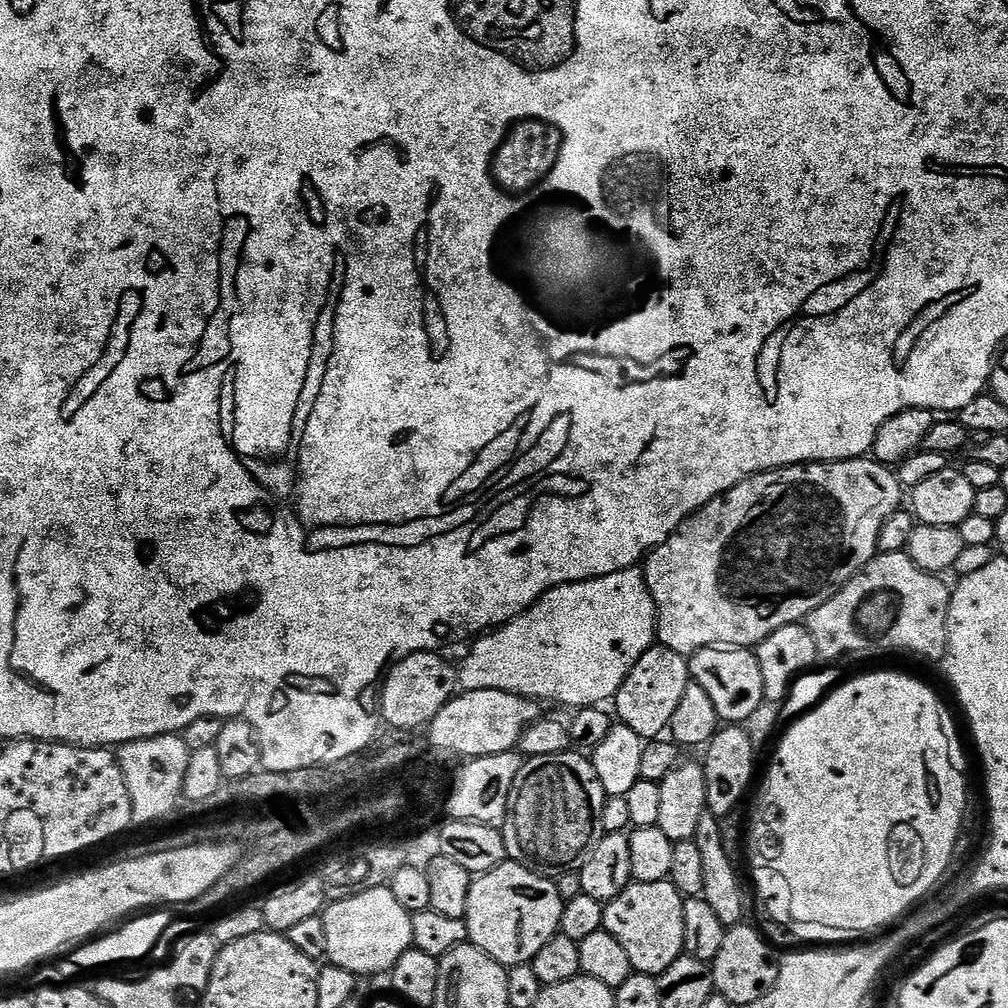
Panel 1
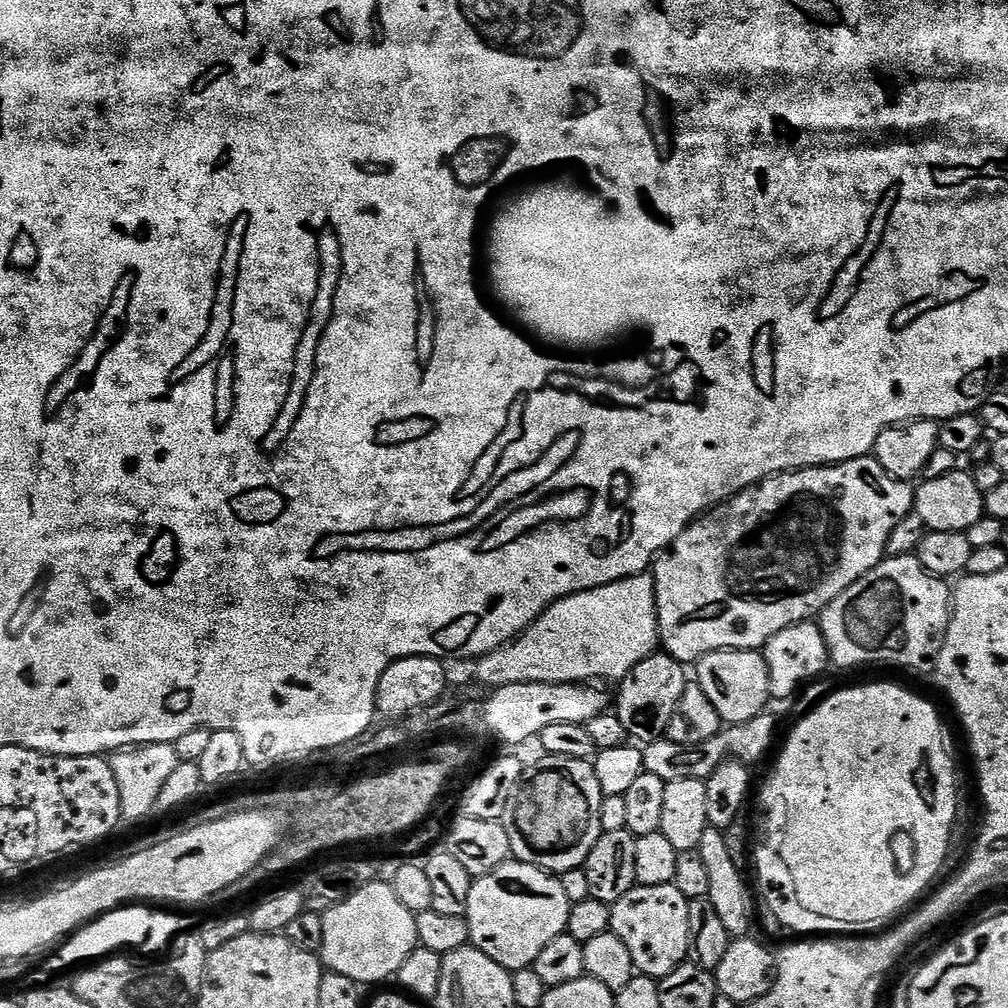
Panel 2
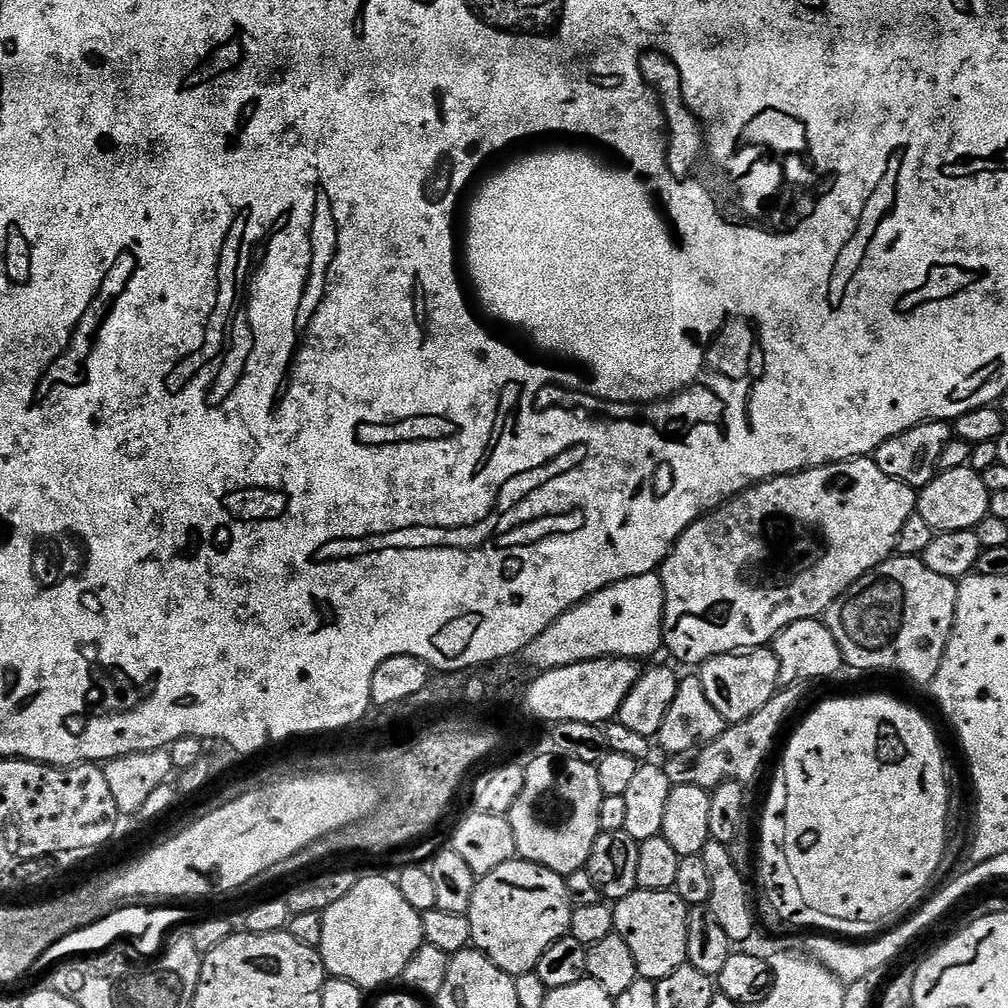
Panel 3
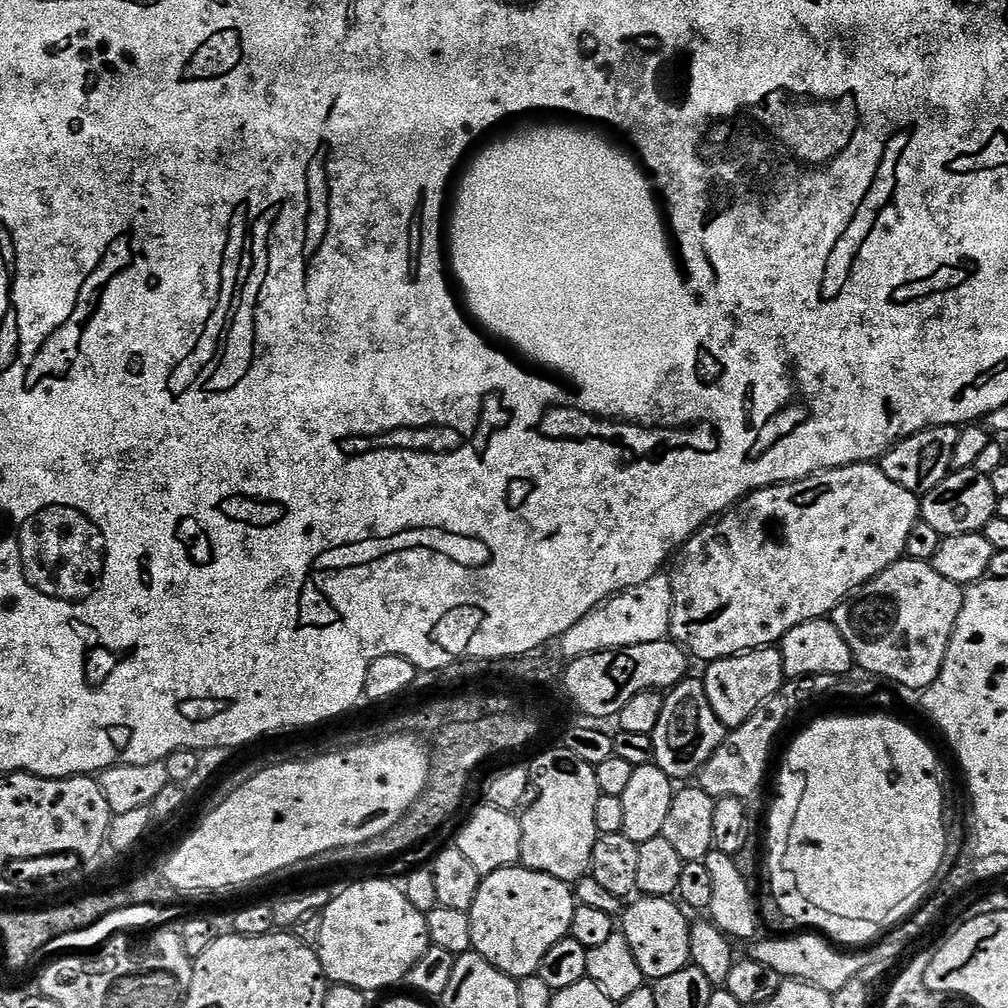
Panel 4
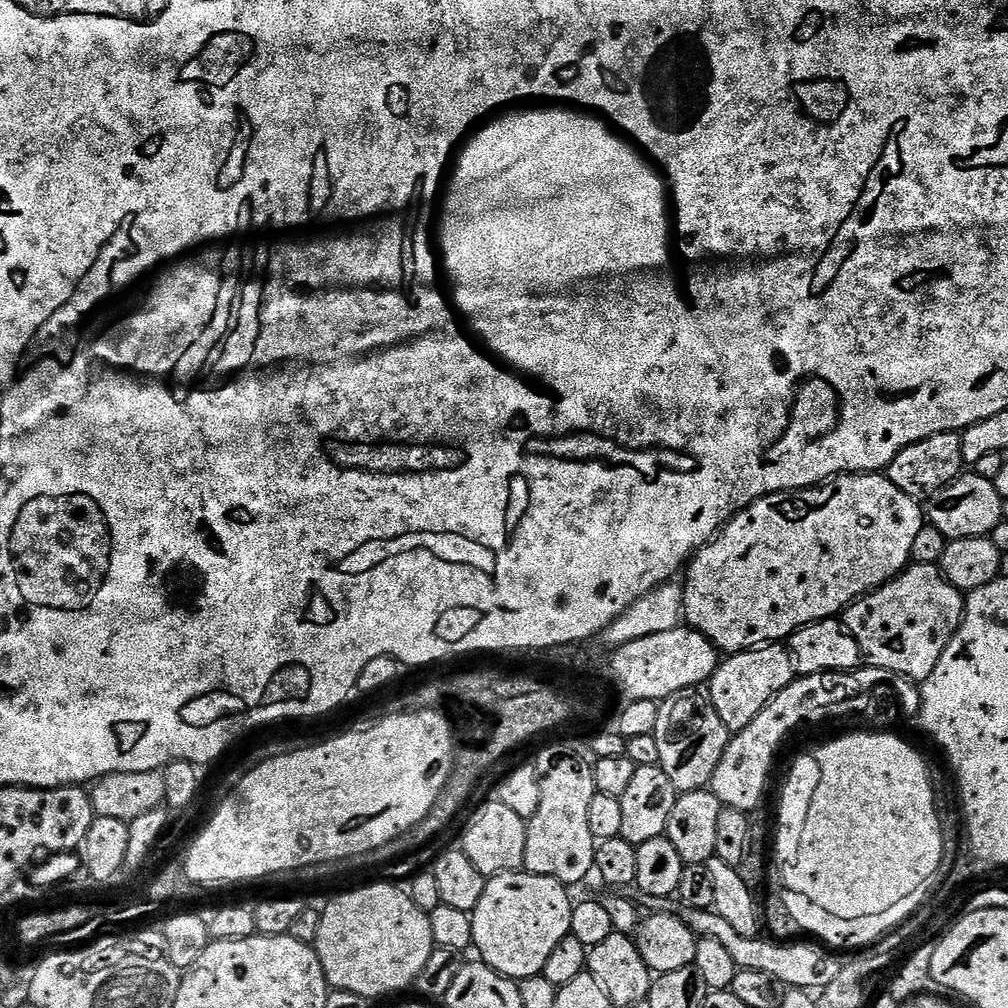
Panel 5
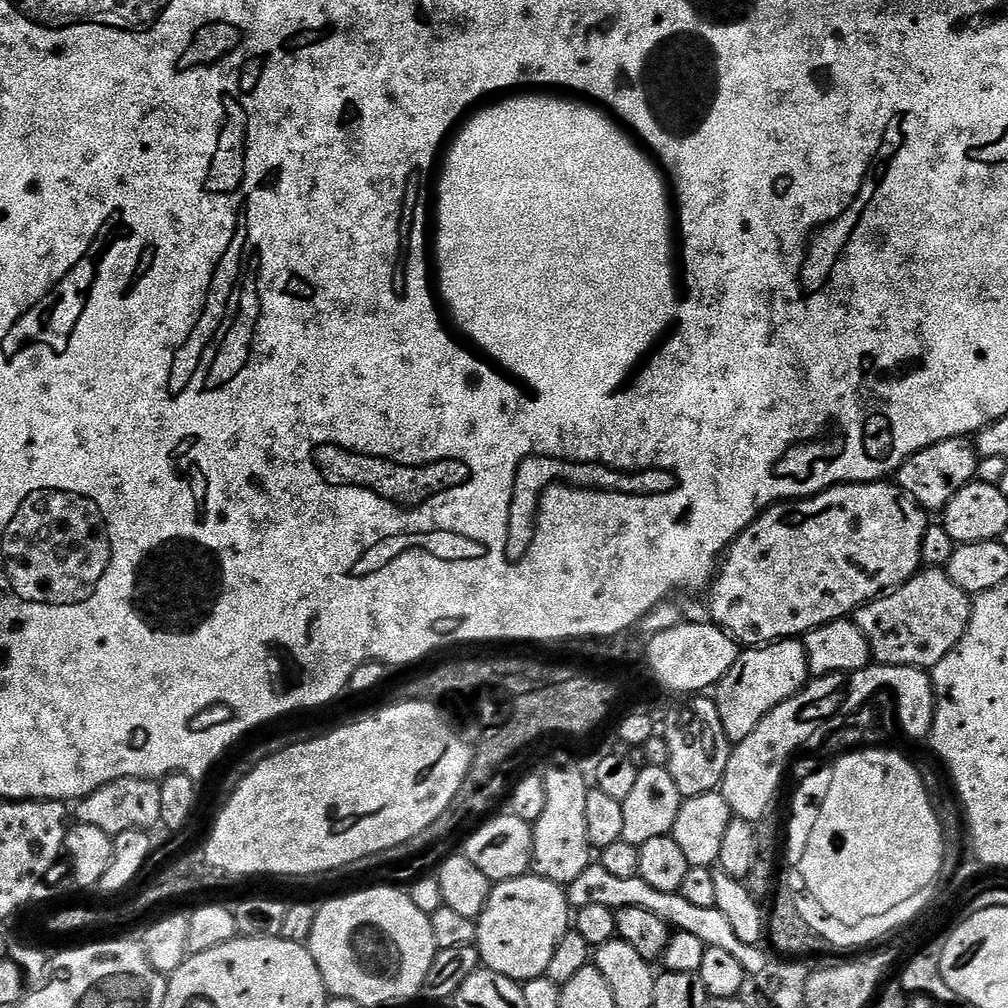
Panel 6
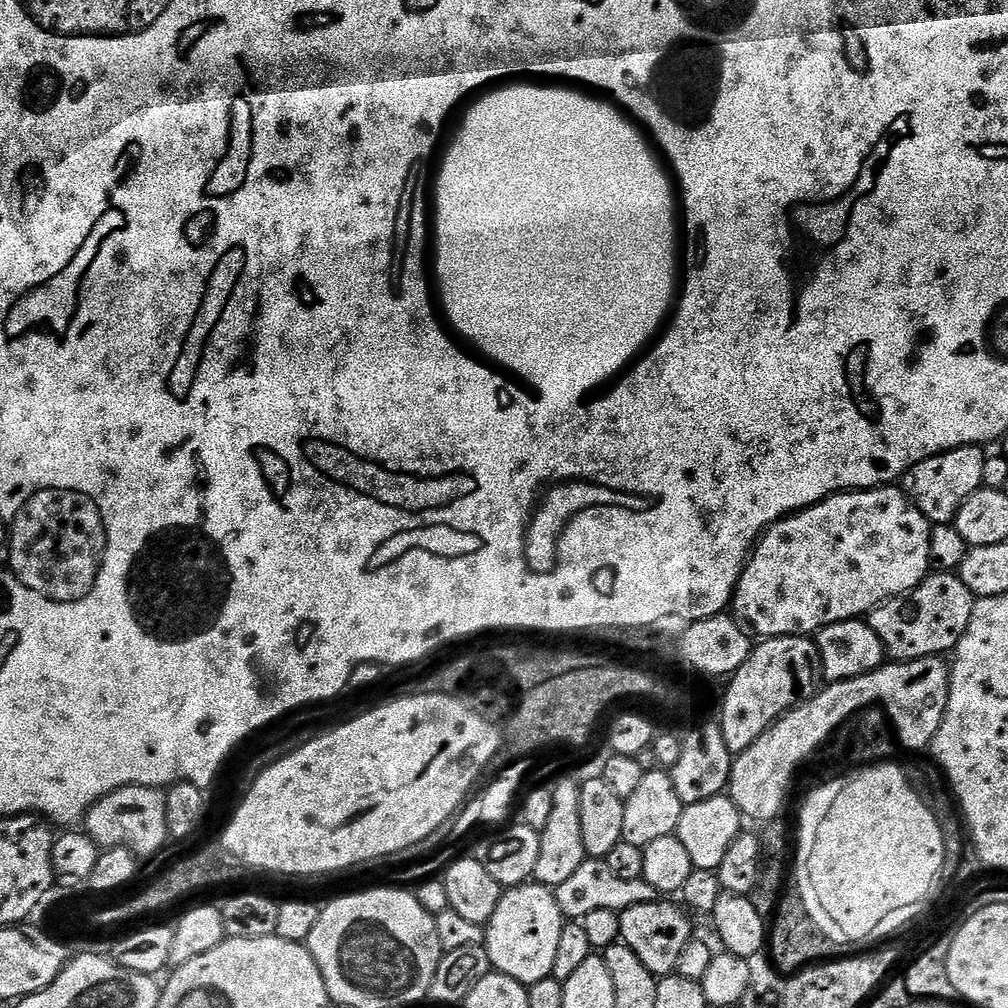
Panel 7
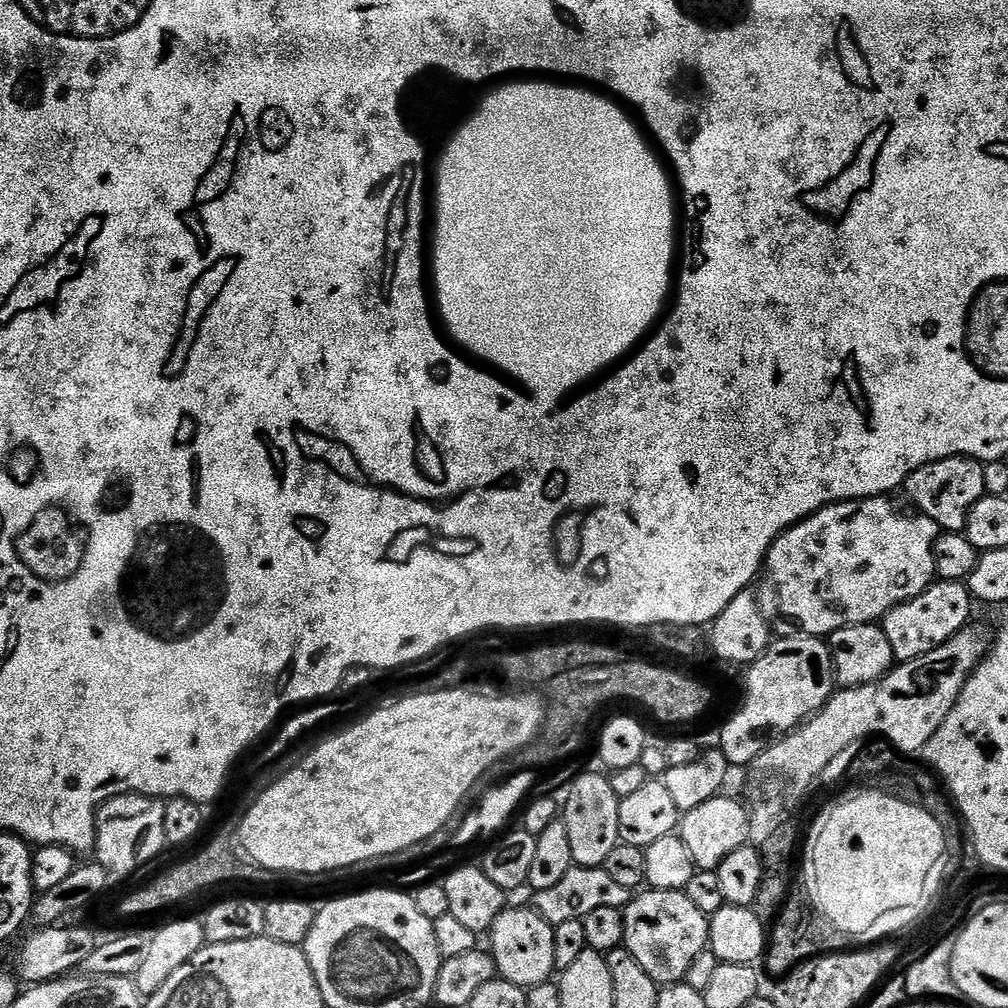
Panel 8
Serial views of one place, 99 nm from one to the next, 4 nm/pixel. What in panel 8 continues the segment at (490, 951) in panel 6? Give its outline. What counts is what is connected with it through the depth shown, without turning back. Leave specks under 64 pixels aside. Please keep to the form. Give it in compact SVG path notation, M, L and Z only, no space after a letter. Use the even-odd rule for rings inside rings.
M505 907L494 922L490 933L490 951L496 959L496 971L503 979L519 988L529 989L536 984L546 984L556 972L554 962L554 925L536 913L535 907Z

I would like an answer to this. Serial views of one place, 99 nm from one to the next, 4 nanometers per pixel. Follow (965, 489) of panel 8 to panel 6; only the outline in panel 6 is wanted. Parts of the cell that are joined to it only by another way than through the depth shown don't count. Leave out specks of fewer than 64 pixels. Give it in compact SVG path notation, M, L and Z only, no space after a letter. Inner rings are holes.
M959 436L943 440L937 444L926 446L926 450L918 450L910 458L902 462L902 466L894 473L894 483L915 504L919 504L925 513L943 513L944 508L962 490L962 486L973 483L976 480L976 465L978 457L971 439Z

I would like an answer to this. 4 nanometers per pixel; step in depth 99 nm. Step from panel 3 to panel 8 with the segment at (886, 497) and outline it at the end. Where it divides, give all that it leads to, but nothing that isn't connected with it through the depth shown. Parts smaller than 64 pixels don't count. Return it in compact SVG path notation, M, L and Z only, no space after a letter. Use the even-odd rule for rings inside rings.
M867 496L865 500L841 500L838 504L829 504L827 508L821 508L807 520L802 520L800 523L792 525L791 528L784 529L777 536L766 557L766 576L768 572L768 584L772 587L773 594L776 595L776 608L780 611L781 629L779 631L781 633L827 638L834 630L842 630L842 626L847 624L874 624L883 621L884 615L894 606L914 599L933 584L936 580L934 542L942 535L938 522L930 522L930 518L919 514L907 516L906 513L899 512L888 500L891 499L884 496Z

